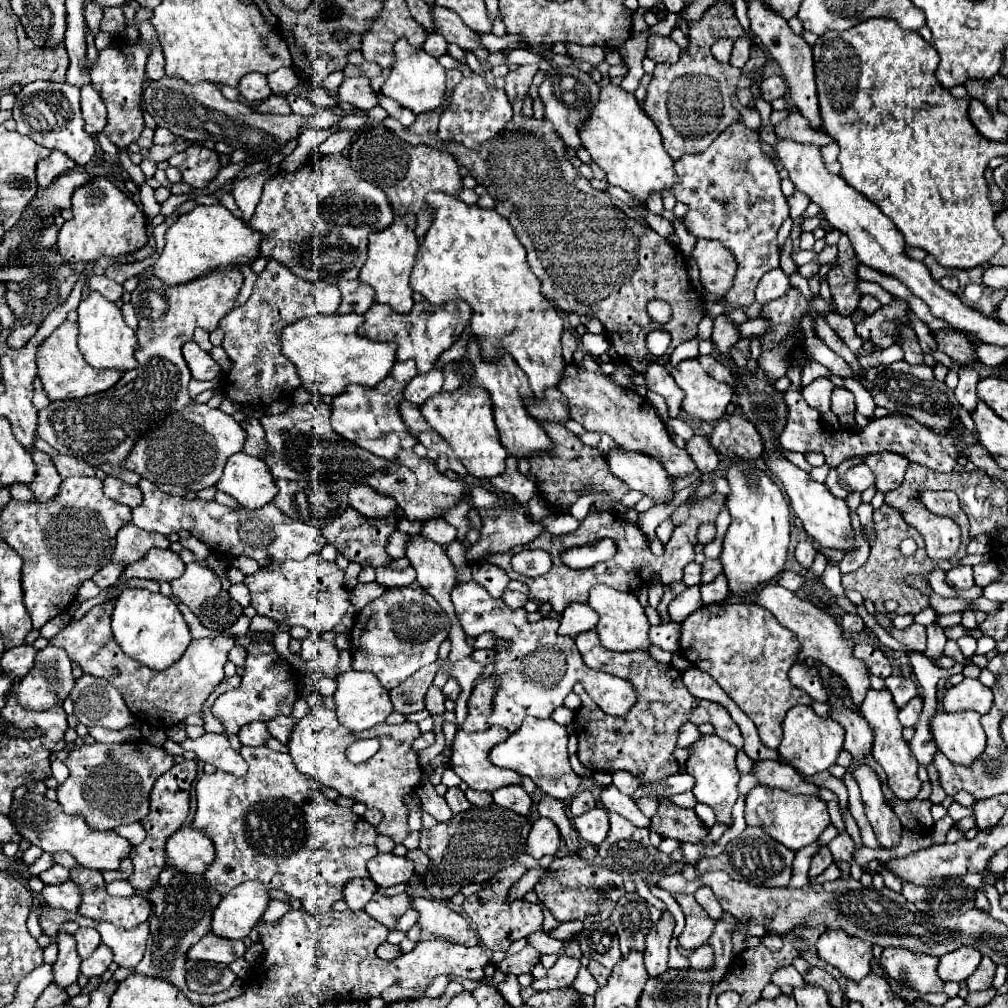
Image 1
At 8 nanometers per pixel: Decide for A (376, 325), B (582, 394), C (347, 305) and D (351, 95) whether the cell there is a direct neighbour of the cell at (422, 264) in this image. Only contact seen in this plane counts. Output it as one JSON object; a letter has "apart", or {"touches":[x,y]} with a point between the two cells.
{"A":{"touches":[454,301]},"B":{"touches":[562,375]},"C":"apart","D":"apart"}

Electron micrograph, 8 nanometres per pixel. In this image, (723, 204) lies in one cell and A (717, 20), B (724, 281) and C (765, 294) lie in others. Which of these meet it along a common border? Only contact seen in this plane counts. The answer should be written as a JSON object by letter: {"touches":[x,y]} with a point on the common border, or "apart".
{"A":{"touches":[710,143]},"B":{"touches":[729,251]},"C":{"touches":[760,279]}}

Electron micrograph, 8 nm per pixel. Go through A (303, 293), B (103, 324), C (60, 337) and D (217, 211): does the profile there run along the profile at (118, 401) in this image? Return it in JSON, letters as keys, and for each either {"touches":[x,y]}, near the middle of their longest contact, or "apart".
{"A":{"touches":[224,315]},"B":{"touches":[134,353]},"C":{"touches":[90,394]},"D":{"touches":[193,278]}}

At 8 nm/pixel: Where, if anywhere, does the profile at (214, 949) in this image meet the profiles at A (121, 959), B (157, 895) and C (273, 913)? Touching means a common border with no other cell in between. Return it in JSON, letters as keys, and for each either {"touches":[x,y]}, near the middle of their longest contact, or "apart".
{"A":"apart","B":{"touches":[195,942]},"C":"apart"}

